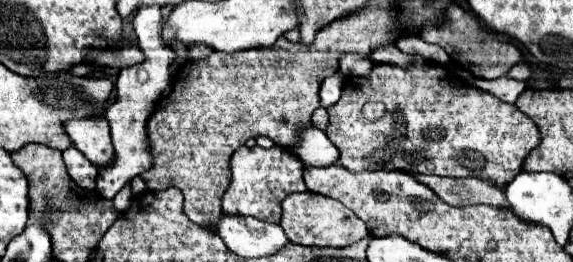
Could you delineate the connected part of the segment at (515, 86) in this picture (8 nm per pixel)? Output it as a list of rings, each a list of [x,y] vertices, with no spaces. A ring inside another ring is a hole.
[[[499,77],[499,79],[495,79],[495,81],[475,79],[473,85],[475,85],[477,89],[481,87],[483,91],[493,93],[495,97],[499,97],[499,99],[503,99],[503,101],[507,101],[507,103],[515,103],[517,97],[519,97],[521,91],[523,91],[523,85],[521,85],[519,81],[515,81],[515,79],[509,79],[509,77]]]

